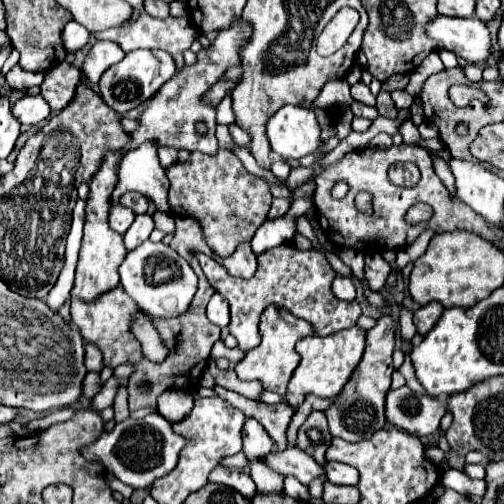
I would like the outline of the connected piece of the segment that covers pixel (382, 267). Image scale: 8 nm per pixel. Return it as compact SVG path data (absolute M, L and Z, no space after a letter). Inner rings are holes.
M381 253L365 255L365 277L367 277L371 289L379 291L385 285L387 277L389 277L389 271L391 271L391 267L381 257Z

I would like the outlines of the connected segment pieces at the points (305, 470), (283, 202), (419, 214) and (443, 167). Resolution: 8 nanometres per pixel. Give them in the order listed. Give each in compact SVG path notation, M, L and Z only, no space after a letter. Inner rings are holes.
M289 447L283 453L275 451L265 461L281 475L295 475L303 485L309 485L311 479L323 475L323 467L311 455L299 451L297 447Z
M275 199L275 201L271 203L271 209L269 209L267 217L269 217L269 219L279 219L279 217L283 217L287 211L289 211L289 201L287 201L287 199Z
M417 203L417 205L413 205L413 207L407 211L407 221L409 221L409 223L419 223L419 221L429 219L431 213L433 213L433 211L431 211L429 205Z
M428 151L432 161L435 173L441 179L443 184L449 191L450 196L456 196L455 178L449 169L447 163L445 163L441 158L434 155L434 152Z

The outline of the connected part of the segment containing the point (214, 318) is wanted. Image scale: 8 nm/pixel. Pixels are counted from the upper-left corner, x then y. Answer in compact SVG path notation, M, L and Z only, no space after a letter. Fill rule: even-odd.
M219 293L213 295L213 299L207 305L207 317L217 327L227 327L229 325L229 303L225 303L223 295L219 295Z

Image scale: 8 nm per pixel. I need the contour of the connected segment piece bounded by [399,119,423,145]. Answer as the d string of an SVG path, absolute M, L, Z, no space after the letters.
M407 119L407 121L401 125L399 133L403 135L403 141L405 141L405 143L409 143L409 145L415 145L417 141L421 141L421 139L423 139L423 137L419 135L419 131L417 131L417 127L413 125L413 121L411 121L411 119Z

